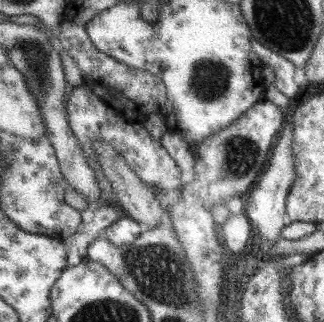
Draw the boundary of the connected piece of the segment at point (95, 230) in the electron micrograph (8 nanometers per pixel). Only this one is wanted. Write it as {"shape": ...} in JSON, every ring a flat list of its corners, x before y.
{"shape":[[114,202,107,206,97,205,88,214,85,214,77,231,71,235,69,253,67,253,67,266,79,265,88,257,87,247,89,242,102,234,104,229,113,225,125,215,122,209]]}

